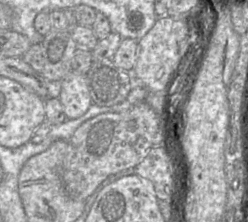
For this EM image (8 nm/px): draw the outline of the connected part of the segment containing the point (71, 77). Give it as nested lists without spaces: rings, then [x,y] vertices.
[[[71,71],[60,82],[58,99],[68,119],[83,116],[93,104],[86,76]]]

